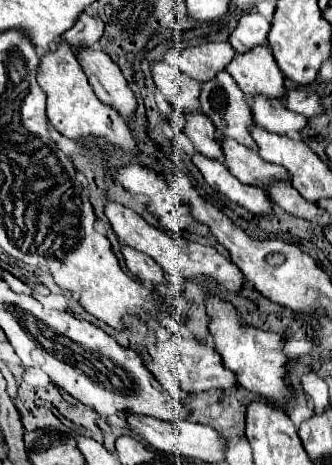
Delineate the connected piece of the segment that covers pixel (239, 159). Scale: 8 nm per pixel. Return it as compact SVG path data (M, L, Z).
M221 133L217 135L221 149L223 149L223 163L225 167L243 183L255 185L265 189L265 185L271 185L273 177L275 179L289 179L287 171L281 165L267 163L257 155L257 151L239 145L237 141L223 137Z

